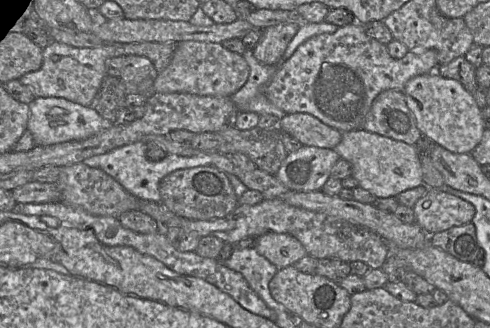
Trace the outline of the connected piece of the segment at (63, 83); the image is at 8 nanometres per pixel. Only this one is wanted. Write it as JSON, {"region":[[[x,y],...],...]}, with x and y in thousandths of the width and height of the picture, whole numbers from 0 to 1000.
{"region":[[[104,125],[88,149],[88,195],[76,216],[41,238],[47,259],[61,265],[73,296],[133,299],[173,326],[190,326],[210,244],[218,232],[216,186],[231,174],[280,168],[306,180],[322,223],[347,192],[359,134],[365,128],[214,131],[198,146],[157,146]]]}

